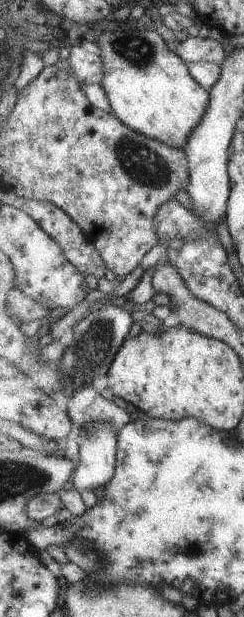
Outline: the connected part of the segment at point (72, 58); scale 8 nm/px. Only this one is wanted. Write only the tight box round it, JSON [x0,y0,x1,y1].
[68,43,105,85]

